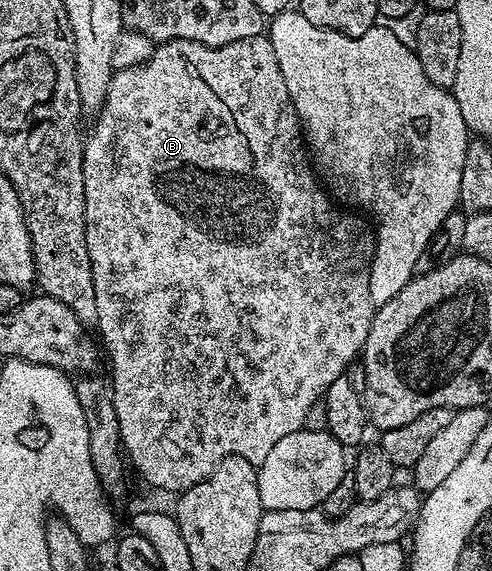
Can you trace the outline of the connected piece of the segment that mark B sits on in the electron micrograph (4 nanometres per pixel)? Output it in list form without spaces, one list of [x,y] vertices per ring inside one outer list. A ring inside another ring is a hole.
[[[268,34],[222,47],[208,47],[194,39],[172,39],[154,46],[153,55],[141,66],[114,70],[105,103],[95,119],[97,124],[90,131],[88,128],[81,153],[85,232],[95,281],[95,327],[101,330],[99,339],[104,350],[109,350],[113,366],[111,390],[119,416],[121,446],[132,470],[134,467],[151,486],[180,493],[203,481],[228,455],[247,457],[255,465],[267,461],[267,453],[278,441],[306,426],[309,410],[322,402],[331,381],[346,374],[349,362],[362,354],[375,314],[369,288],[375,231],[360,219],[360,214],[334,202],[319,182]]]

